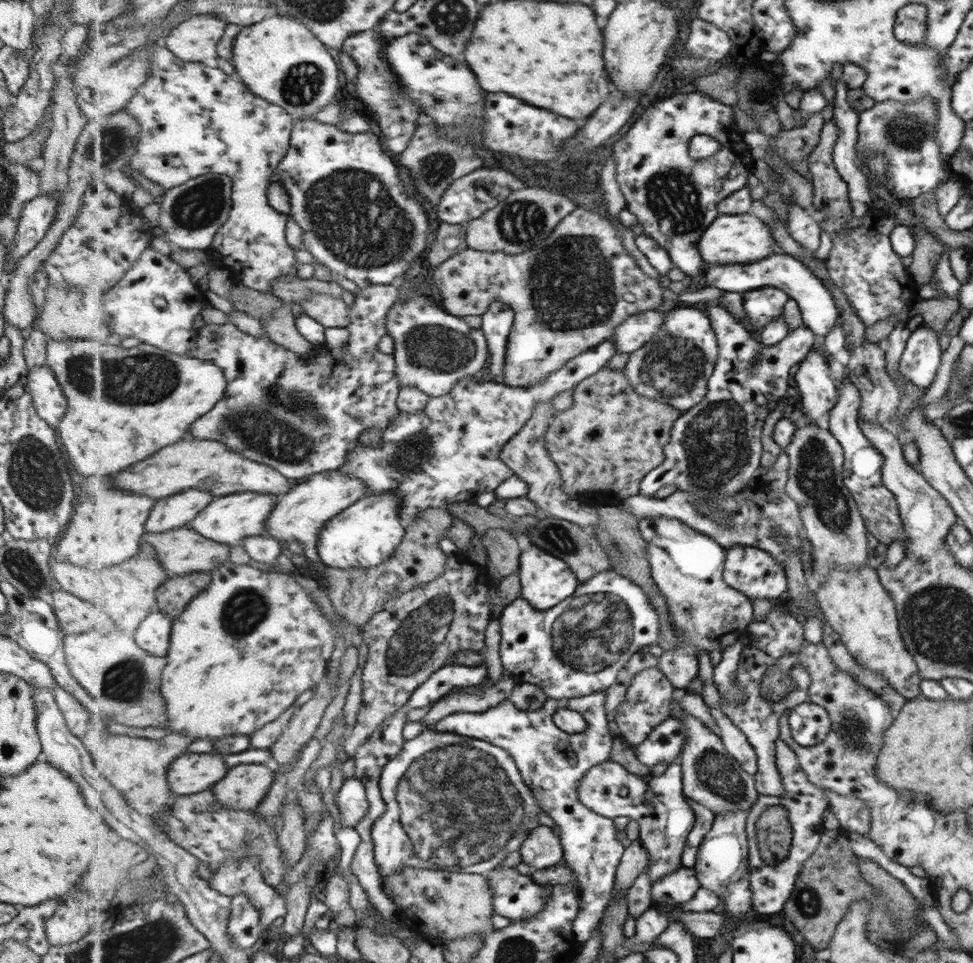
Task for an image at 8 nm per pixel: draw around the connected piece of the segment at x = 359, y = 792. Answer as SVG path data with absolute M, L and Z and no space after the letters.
M355 776L347 778L338 792L336 806L339 807L341 824L355 829L370 809L365 783Z

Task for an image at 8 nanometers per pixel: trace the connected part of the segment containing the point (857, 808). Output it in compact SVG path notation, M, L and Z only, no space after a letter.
M822 790L827 796L830 812L838 820L838 826L853 835L866 836L869 828L869 809L863 801L849 796L839 796L830 790Z

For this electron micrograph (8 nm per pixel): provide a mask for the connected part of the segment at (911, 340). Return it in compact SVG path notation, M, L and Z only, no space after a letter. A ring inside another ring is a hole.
M919 326L910 332L898 362L898 372L915 386L924 390L931 384L941 348L937 342L937 333L925 326Z

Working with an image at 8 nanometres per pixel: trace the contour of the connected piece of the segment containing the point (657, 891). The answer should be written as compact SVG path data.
M682 867L673 874L658 880L651 886L653 904L675 908L678 904L695 898L701 888L696 870L693 867Z

